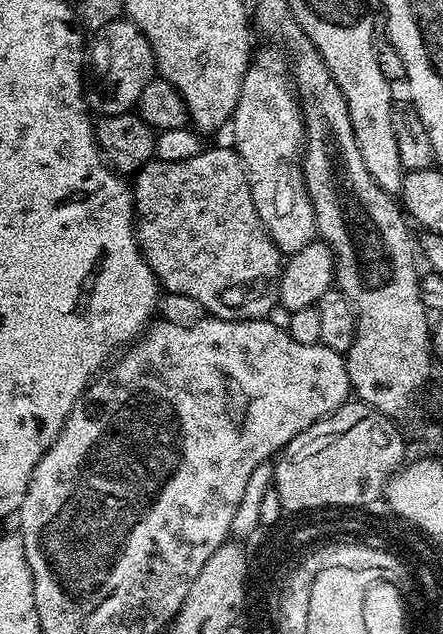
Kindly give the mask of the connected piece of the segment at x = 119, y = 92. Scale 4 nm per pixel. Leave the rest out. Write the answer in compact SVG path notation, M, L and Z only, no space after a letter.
M120 18L109 22L109 26L94 29L92 38L85 48L85 95L87 107L96 117L116 116L132 111L138 105L141 90L145 90L147 83L156 79L155 55L149 42L138 26L131 20Z

